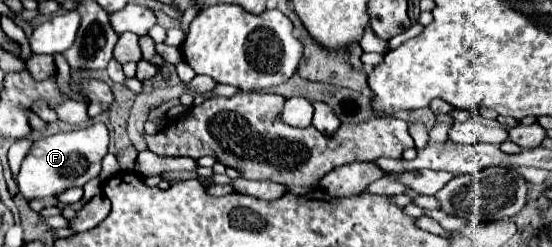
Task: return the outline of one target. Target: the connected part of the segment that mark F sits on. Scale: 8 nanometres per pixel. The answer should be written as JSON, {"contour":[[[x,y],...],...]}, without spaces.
{"contour":[[[96,122],[82,130],[52,134],[42,140],[36,140],[16,176],[18,188],[28,200],[58,196],[68,188],[82,188],[88,180],[100,174],[102,158],[106,156],[106,152],[108,152],[108,130],[102,122]]]}

